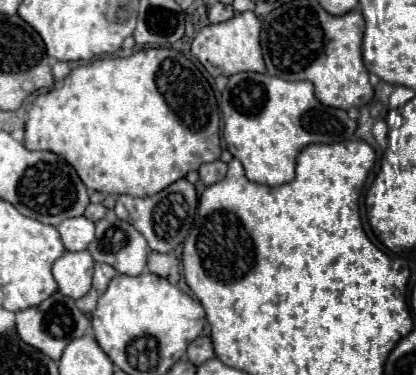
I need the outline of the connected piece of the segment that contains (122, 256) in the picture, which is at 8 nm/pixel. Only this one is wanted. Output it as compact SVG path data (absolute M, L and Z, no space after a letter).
M120 222L118 224L124 234L126 234L126 244L118 250L118 252L108 252L100 248L100 242L94 240L90 244L90 252L92 258L96 262L104 262L114 266L120 274L128 274L128 276L138 276L146 270L146 260L148 260L148 244L144 240L144 236L130 224Z

